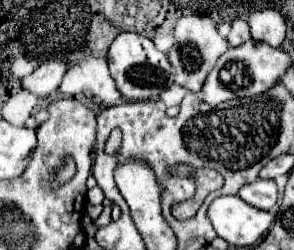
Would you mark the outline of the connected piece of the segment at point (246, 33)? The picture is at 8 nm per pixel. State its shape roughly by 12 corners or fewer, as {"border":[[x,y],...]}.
{"border":[[235,19],[231,33],[229,45],[249,41],[252,37],[247,21]]}

